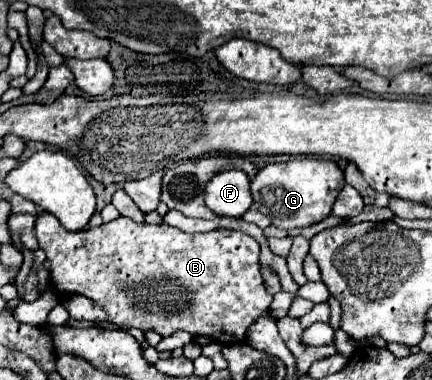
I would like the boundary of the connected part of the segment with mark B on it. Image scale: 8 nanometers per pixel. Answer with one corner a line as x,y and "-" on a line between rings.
38,213
36,237
40,249
44,249
52,263
50,281
60,293
86,295
96,301
108,313
108,321
128,329
138,327
142,331
158,331
162,337
174,331
188,331
190,335
208,335
222,345
240,343
246,337
248,327
268,313
272,295
266,291
258,267
260,245
242,231
214,229
208,233
184,233
166,223
138,225
128,217
118,217
100,227
84,231
66,231
52,213

